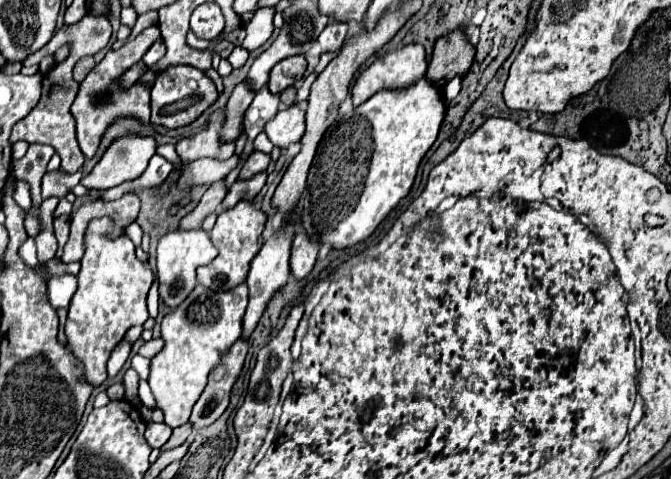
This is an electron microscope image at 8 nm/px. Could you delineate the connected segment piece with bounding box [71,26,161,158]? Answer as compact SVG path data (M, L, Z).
M159 26L145 28L139 36L129 38L121 48L109 50L107 56L87 74L87 78L81 82L81 90L71 106L71 112L76 119L76 135L79 147L84 156L91 158L99 146L101 134L105 132L105 126L109 126L115 118L119 116L137 116L141 122L149 120L151 112L151 88L147 84L133 84L131 88L121 88L119 78L123 76L125 70L129 70L133 64L141 62L145 52L157 42L159 36Z

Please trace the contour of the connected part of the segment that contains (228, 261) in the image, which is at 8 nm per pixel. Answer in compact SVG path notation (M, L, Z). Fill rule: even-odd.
M247 200L239 202L235 208L227 212L221 212L213 230L209 232L215 248L219 250L219 256L211 264L197 268L197 282L211 290L231 290L239 282L245 282L249 264L255 258L255 252L259 252L259 248L263 246L261 232L263 232L265 220L267 220L267 214L263 210L257 210Z

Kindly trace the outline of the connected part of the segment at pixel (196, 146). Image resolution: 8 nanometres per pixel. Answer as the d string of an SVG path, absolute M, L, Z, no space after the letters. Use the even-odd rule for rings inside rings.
M225 108L215 110L205 128L191 138L177 140L177 154L183 162L193 162L197 158L209 156L215 160L227 160L235 154L235 142L221 142L221 128L225 124Z

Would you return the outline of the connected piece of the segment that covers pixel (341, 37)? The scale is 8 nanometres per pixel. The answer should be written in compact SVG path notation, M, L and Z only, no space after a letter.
M329 22L327 28L319 34L319 44L323 52L337 52L347 36L347 24L345 22Z

